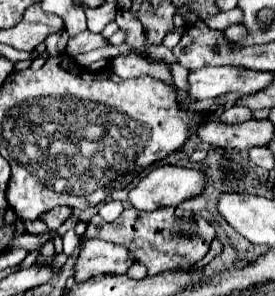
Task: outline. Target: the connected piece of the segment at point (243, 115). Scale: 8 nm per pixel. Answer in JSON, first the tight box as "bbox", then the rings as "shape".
{"bbox":[219,107,251,123],"shape":[[[231,107],[231,109],[225,109],[219,119],[223,123],[243,123],[243,121],[249,121],[251,119],[251,109],[247,107]]]}

